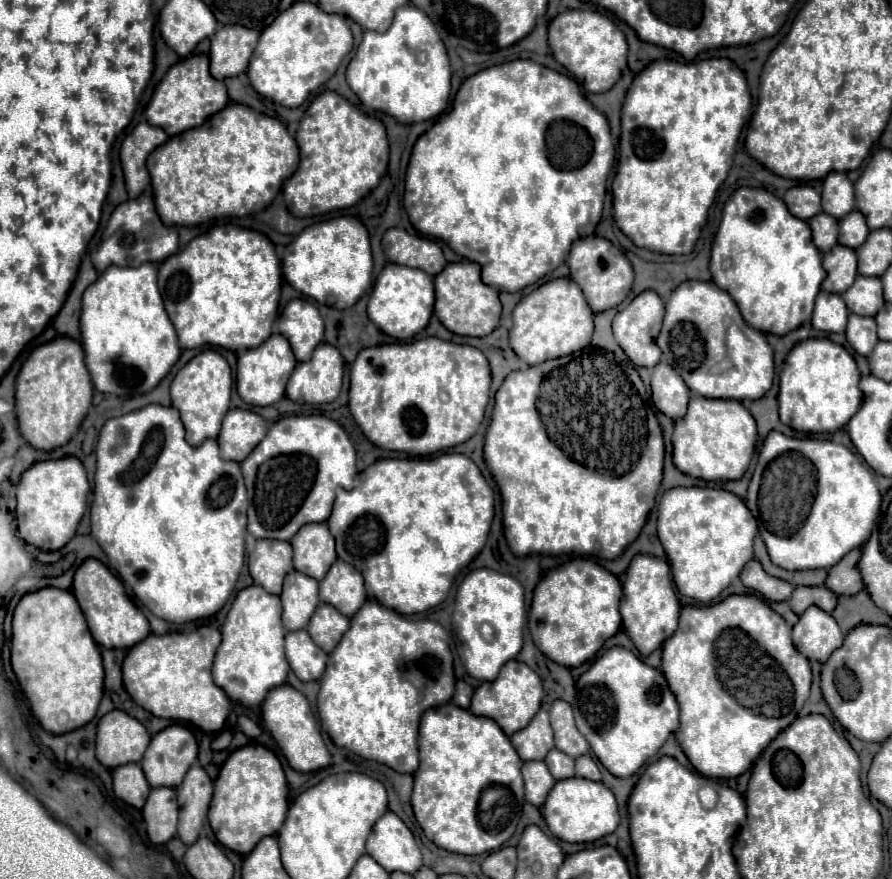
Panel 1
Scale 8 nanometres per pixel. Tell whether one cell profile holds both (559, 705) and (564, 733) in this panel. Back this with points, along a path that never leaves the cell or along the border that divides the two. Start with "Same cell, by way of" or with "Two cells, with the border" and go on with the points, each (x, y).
Same cell, by way of (568, 717)

